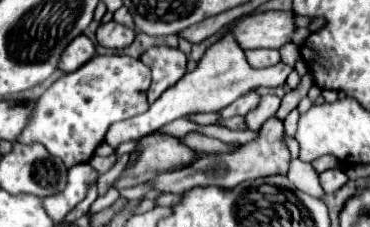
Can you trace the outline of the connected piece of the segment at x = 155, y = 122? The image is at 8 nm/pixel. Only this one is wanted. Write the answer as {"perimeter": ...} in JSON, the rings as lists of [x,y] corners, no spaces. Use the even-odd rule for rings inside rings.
{"perimeter":[[[227,33],[225,37],[221,37],[217,43],[213,43],[205,55],[201,57],[201,61],[197,63],[195,71],[185,73],[173,87],[169,87],[143,115],[137,115],[129,121],[121,121],[115,123],[105,141],[111,147],[119,147],[125,141],[137,141],[161,127],[165,127],[167,123],[179,119],[179,117],[187,117],[193,113],[209,113],[209,111],[219,111],[223,107],[227,107],[229,103],[233,103],[237,97],[241,97],[243,93],[247,93],[249,89],[259,89],[259,87],[277,87],[283,85],[287,75],[293,71],[293,67],[287,67],[283,63],[273,65],[273,67],[265,67],[265,69],[253,69],[247,59],[245,59],[245,51],[241,47],[237,47],[237,41],[231,33]]]}

